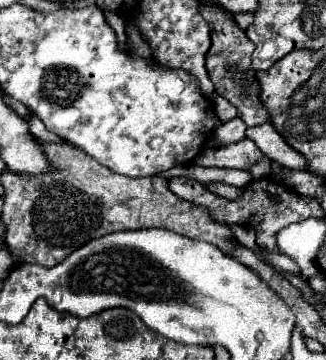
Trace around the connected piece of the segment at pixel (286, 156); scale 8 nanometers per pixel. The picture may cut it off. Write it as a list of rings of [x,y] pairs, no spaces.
[[[264,123],[264,125],[258,125],[258,127],[250,127],[246,129],[246,137],[252,139],[256,143],[256,147],[272,161],[288,167],[288,169],[302,169],[302,171],[308,171],[308,165],[306,165],[306,159],[292,151],[290,145],[286,145],[286,141],[282,141],[282,137],[278,137],[274,125],[270,123]]]

